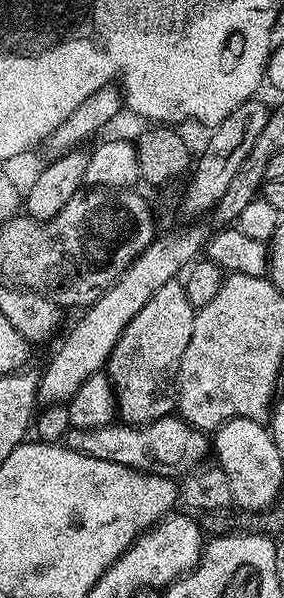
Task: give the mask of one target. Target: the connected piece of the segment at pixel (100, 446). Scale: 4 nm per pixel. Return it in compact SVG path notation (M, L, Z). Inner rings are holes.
M168 415L150 421L147 425L129 425L126 423L110 424L111 433L91 433L91 449L95 449L95 457L97 459L105 459L113 463L121 463L130 469L150 470L152 466L158 467L163 471L171 471L167 469L183 469L182 471L191 471L196 467L204 464L203 456L209 453L209 437L204 430L197 429L195 426L184 421L178 415Z

